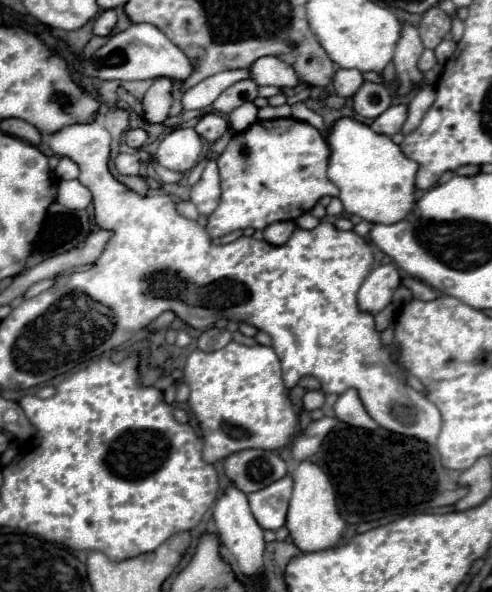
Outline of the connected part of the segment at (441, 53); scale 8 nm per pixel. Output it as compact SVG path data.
M444 40L444 42L440 42L440 44L438 44L438 48L434 50L434 54L438 56L438 62L440 62L440 64L444 64L444 62L452 56L454 48L456 48L456 42L454 42L454 40L450 40L450 42L448 42L448 40Z

